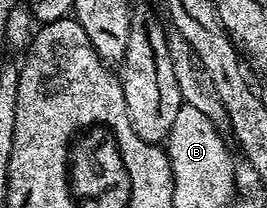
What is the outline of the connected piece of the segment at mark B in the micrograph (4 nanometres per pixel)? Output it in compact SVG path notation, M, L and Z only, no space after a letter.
M181 105L178 119L166 138L168 162L172 164L172 185L238 185L238 177L232 174L232 157L224 146L224 137L216 122L207 118L198 107Z

